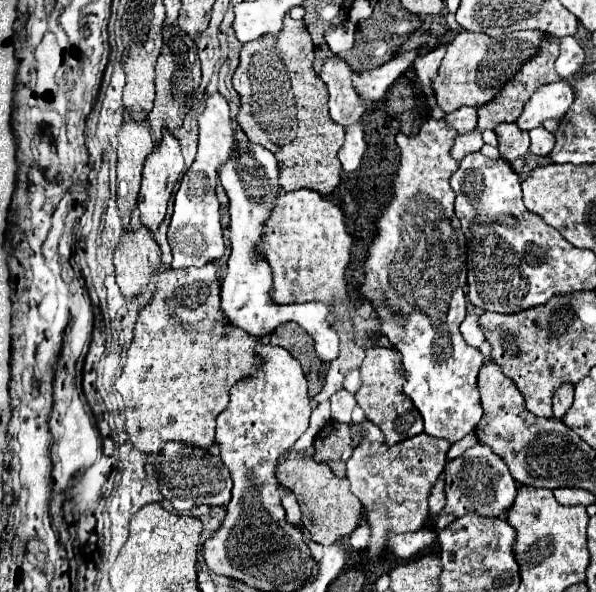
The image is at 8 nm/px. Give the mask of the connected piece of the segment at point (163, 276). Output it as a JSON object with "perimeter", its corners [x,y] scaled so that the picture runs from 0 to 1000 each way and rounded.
{"perimeter":[[[357,443],[337,453],[267,459],[257,503],[227,544],[210,622],[193,642],[210,679],[220,750],[243,767],[267,767],[280,743],[354,757],[361,706],[384,679],[384,655],[438,615],[424,595],[431,581],[435,571],[414,568],[404,554],[381,554],[367,527],[367,476]]]}

